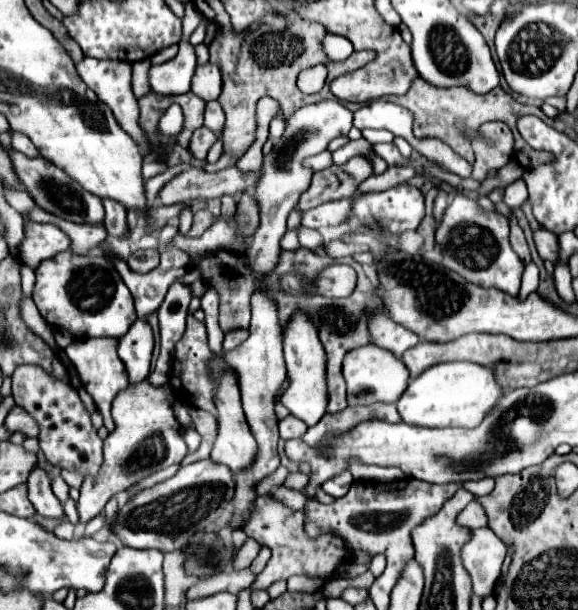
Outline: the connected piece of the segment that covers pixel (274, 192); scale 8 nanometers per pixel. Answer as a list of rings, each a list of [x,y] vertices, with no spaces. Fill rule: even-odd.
[[[327,99],[327,101],[311,103],[311,105],[297,109],[285,121],[285,125],[287,127],[285,127],[283,137],[277,139],[273,149],[269,151],[269,155],[263,157],[261,177],[257,179],[255,189],[253,189],[253,199],[259,205],[261,223],[257,227],[257,233],[251,237],[251,245],[249,245],[245,255],[249,259],[249,267],[253,269],[253,273],[257,273],[257,277],[261,277],[261,275],[265,275],[277,267],[279,255],[281,255],[279,239],[287,231],[287,217],[297,207],[299,197],[311,185],[313,171],[303,167],[303,159],[325,151],[327,145],[335,137],[347,135],[349,129],[353,127],[353,113],[347,107],[343,107],[339,101]]]

